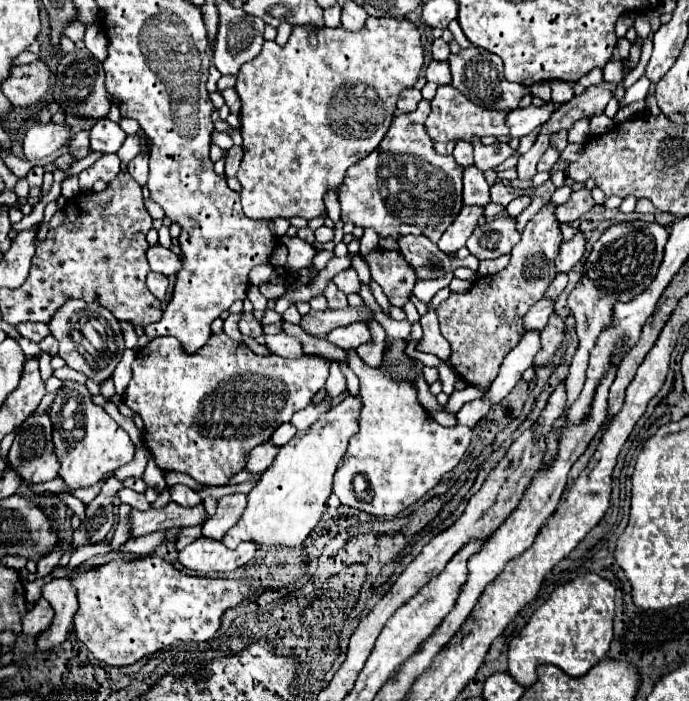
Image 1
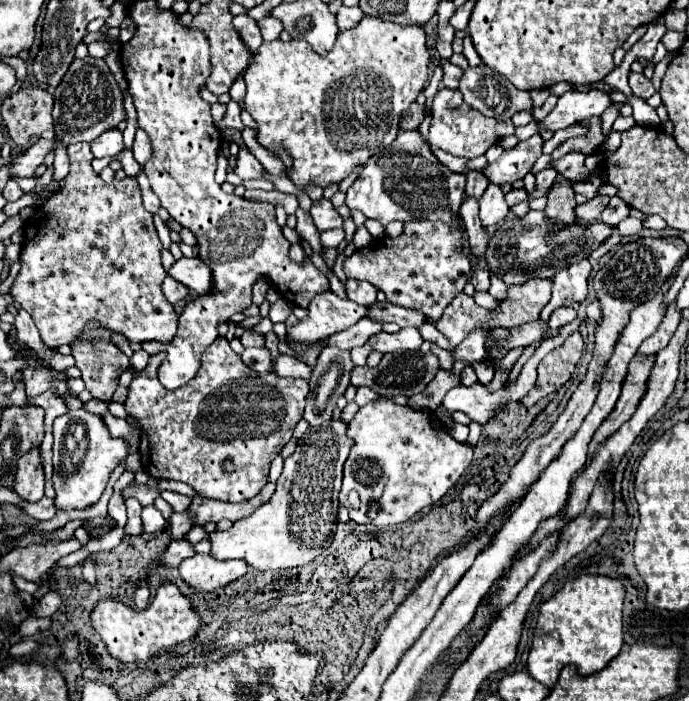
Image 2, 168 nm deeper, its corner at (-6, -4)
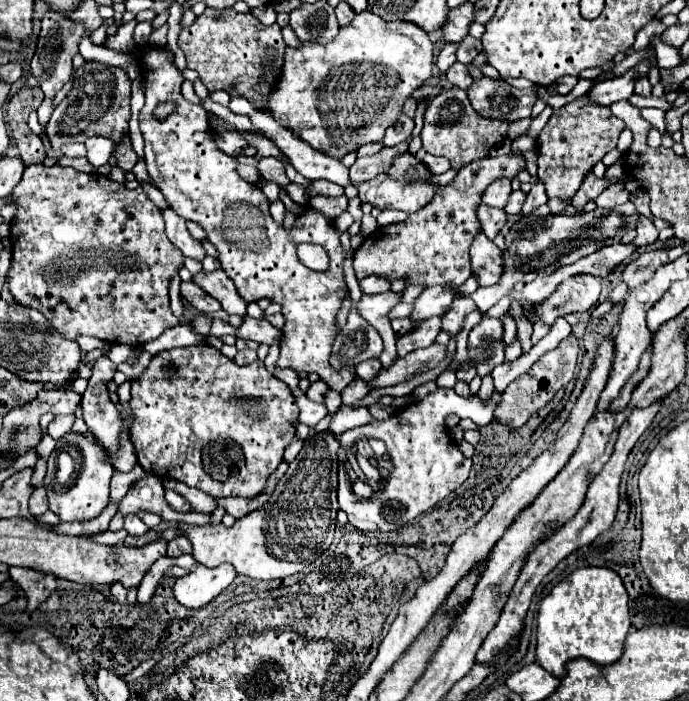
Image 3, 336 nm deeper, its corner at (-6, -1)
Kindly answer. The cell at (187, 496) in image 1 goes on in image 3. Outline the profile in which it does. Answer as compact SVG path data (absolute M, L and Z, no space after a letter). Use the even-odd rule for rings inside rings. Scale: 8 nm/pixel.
M166 491L166 501L170 503L170 507L174 509L174 511L190 511L190 505L188 505L188 501L184 501L184 497L180 497L176 491Z

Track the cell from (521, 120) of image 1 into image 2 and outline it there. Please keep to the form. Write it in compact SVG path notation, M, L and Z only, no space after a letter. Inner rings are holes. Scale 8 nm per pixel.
M572 90L558 98L556 108L542 122L538 122L538 126L556 132L560 128L572 126L578 120L590 118L590 116L600 116L610 104L612 104L612 98L608 92L602 92L602 90L576 92L576 90Z

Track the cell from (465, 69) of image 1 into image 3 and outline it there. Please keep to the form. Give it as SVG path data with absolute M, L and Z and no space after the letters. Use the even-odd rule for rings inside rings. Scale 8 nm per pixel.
M480 77L474 79L468 87L468 97L472 107L482 117L508 117L508 121L516 121L522 117L530 117L532 105L538 99L536 93L516 97L510 93L510 85L502 79Z

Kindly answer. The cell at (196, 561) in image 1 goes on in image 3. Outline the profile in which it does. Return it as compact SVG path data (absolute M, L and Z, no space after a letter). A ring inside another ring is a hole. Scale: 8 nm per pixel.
M198 565L194 571L190 571L184 577L178 577L174 583L174 597L190 609L200 609L208 605L216 595L220 595L236 577L234 567L218 565L214 569L208 569L204 565Z

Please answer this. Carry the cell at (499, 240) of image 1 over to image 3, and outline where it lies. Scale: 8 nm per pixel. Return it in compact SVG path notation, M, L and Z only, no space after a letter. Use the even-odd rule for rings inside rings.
M628 201L614 209L594 209L590 213L576 215L546 215L546 217L520 217L506 235L506 249L502 251L502 275L496 285L476 289L470 297L474 299L480 313L486 313L496 301L500 301L516 283L530 283L536 277L550 275L558 267L570 265L580 257L586 257L606 245L618 243L622 235L636 227L638 211Z

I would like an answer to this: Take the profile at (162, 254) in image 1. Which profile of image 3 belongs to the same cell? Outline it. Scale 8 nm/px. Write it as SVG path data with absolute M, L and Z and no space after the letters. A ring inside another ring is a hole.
M202 269L192 277L192 283L202 287L214 299L218 299L224 311L234 315L246 315L246 301L238 295L232 279L228 279L228 275L222 269L216 269L212 273L206 273Z

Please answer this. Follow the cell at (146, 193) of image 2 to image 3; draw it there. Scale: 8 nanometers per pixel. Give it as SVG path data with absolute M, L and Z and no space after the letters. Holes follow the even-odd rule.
M170 207L162 209L162 217L166 223L166 235L168 239L186 255L186 257L194 257L200 259L200 255L206 255L202 245L188 233L186 229L186 221L182 217L178 217Z

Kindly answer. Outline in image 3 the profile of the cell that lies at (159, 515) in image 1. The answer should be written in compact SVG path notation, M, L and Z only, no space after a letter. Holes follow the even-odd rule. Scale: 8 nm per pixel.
M282 463L282 465L280 465L280 467L278 467L270 477L268 477L264 491L262 491L260 495L256 495L254 499L216 499L218 507L224 507L226 513L230 513L230 515L236 517L236 519L240 519L240 517L248 515L250 511L262 507L262 505L270 499L270 495L272 495L272 491L274 491L276 483L280 481L280 477L286 473L286 467L288 467L288 465Z

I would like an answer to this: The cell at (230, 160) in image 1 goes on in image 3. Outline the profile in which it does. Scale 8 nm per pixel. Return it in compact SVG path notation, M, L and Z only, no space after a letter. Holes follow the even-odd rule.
M260 157L258 161L258 173L264 181L272 181L272 183L278 183L280 187L286 187L290 181L284 173L284 167L278 159L274 157Z

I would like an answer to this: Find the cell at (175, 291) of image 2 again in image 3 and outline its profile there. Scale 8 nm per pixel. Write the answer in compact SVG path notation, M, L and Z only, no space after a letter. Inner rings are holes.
M190 281L180 283L180 295L202 313L216 313L222 309L214 297L210 297L206 291L202 291L198 285L194 285Z

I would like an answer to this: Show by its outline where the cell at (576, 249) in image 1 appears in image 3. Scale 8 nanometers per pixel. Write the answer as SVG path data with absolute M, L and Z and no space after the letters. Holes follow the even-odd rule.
M588 273L572 275L564 279L556 291L536 305L538 319L546 325L554 325L554 319L568 313L584 313L592 309L600 299L600 279Z

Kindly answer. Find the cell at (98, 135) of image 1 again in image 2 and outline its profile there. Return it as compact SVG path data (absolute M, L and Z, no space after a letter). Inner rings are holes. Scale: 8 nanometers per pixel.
M118 128L108 130L108 132L104 132L102 136L98 136L90 146L92 146L94 158L106 158L106 156L114 158L118 152L124 150L124 144L122 144L122 132L120 132Z

